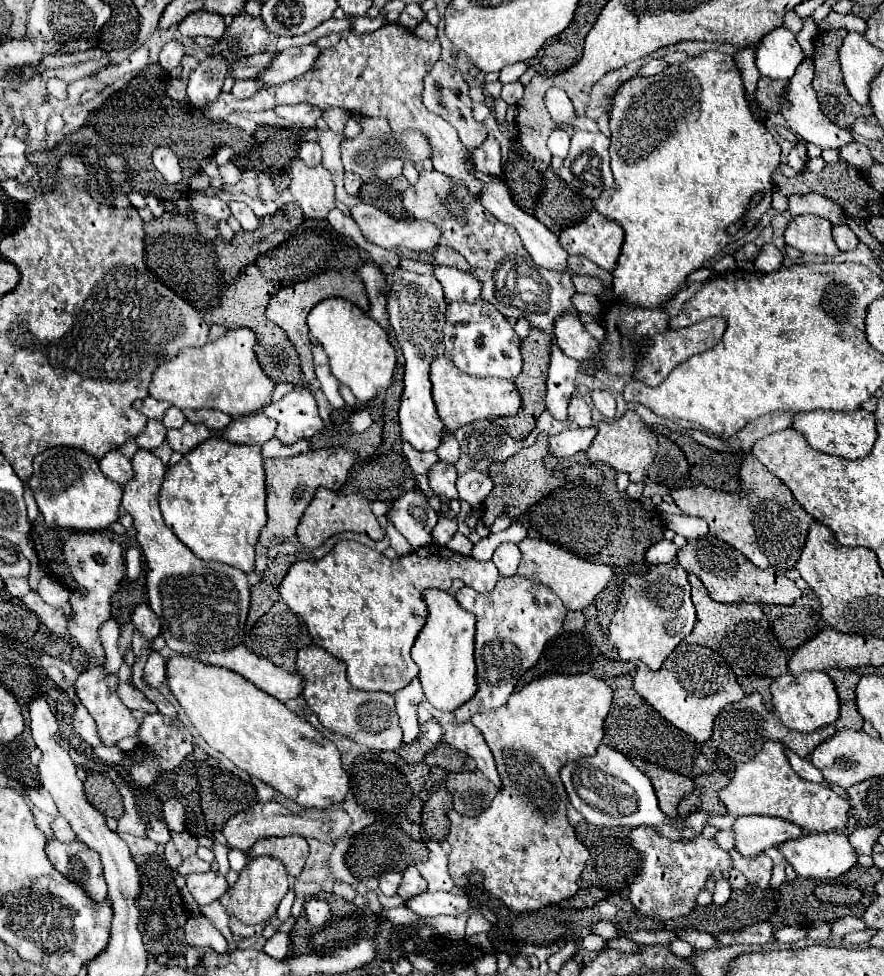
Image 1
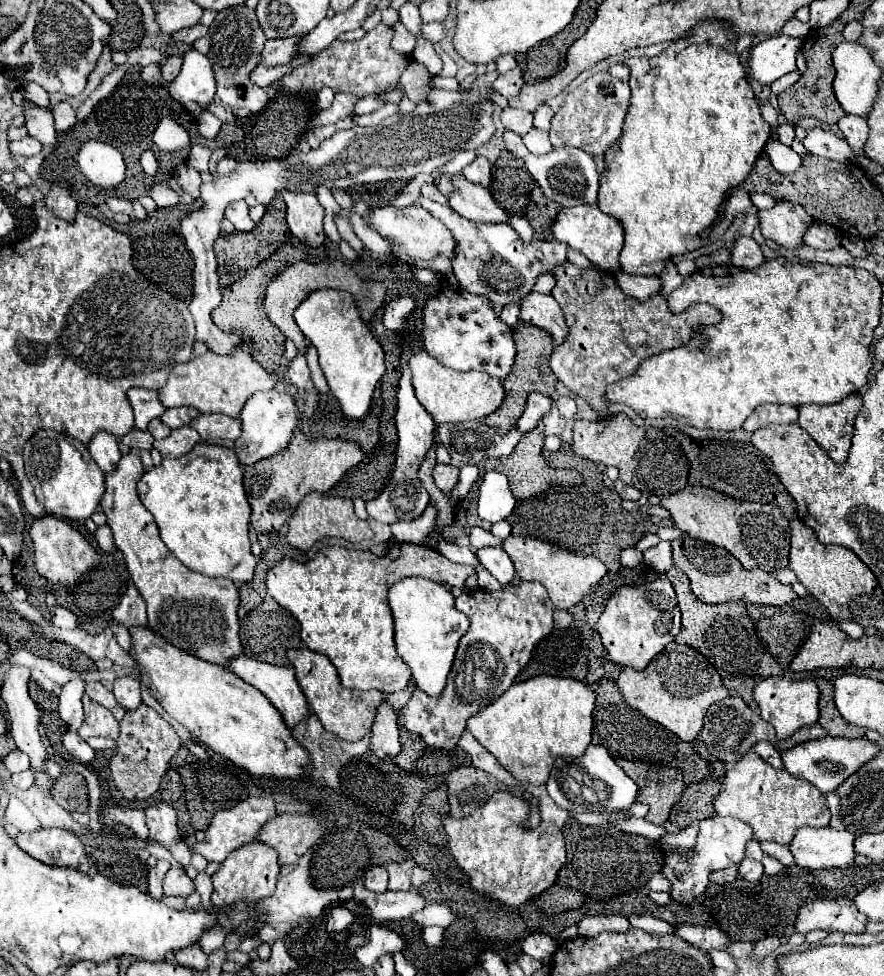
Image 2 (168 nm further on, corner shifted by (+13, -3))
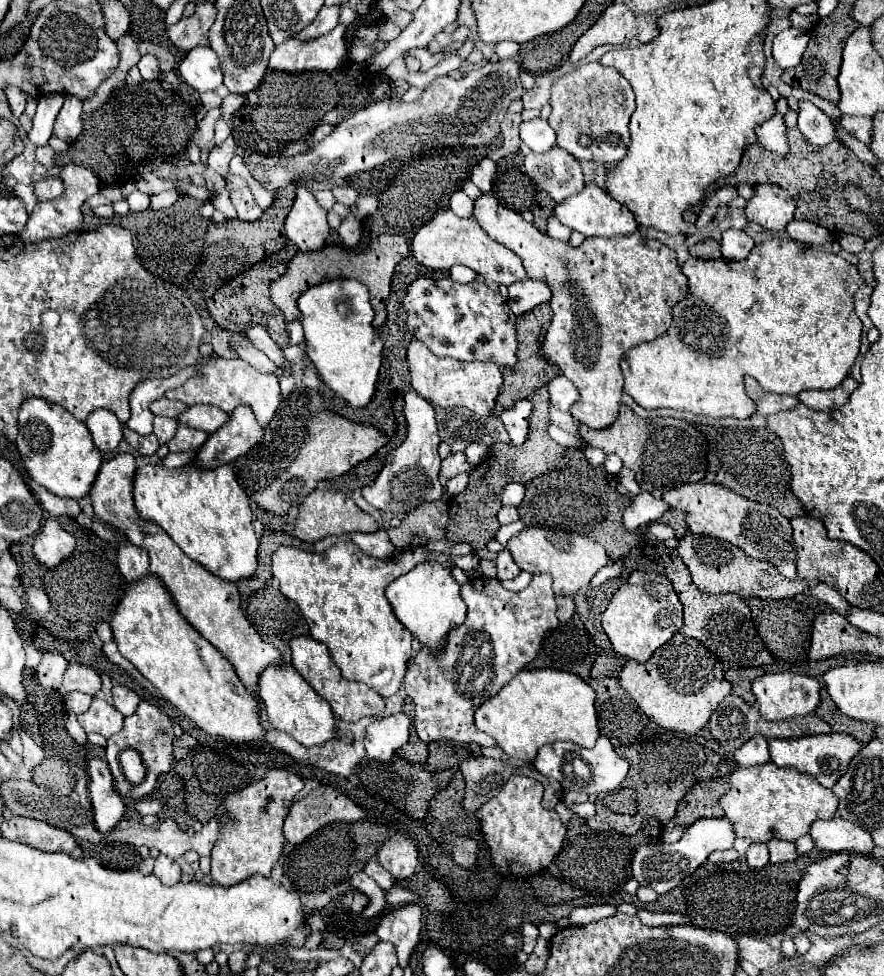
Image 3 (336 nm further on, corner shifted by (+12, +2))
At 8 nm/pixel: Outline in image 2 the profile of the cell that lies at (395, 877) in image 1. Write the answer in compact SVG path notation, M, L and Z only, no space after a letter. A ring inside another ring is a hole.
M372 867L366 877L364 877L364 885L370 889L370 891L376 891L376 893L384 893L388 889L388 873L386 873L386 867Z

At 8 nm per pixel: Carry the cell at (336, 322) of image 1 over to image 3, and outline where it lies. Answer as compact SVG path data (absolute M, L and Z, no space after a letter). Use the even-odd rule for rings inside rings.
M327 280L305 290L297 306L305 330L307 354L323 382L353 408L363 408L375 394L375 382L383 360L383 342L373 330L373 308L367 286L357 280Z

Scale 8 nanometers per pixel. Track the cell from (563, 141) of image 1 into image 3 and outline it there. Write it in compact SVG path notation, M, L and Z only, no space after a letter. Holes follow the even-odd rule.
M535 118L521 124L521 140L533 152L543 152L549 150L549 146L555 146L555 132L547 124L547 120Z

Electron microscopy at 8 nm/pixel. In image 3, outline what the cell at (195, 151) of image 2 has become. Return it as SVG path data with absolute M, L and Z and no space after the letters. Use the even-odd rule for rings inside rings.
M213 108L213 110L209 110L209 112L207 112L207 116L199 122L199 128L197 128L197 132L193 134L191 142L193 142L193 144L197 144L201 152L211 152L211 150L215 148L213 124L215 124L215 120L217 120L219 116L221 116L219 108Z

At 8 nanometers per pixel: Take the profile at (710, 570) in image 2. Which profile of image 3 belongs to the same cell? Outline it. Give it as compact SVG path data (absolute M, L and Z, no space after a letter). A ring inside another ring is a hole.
M687 532L683 538L679 538L677 552L679 552L681 560L685 562L685 566L689 568L693 584L705 594L735 592L735 594L749 596L749 598L795 598L793 594L809 592L807 580L795 578L791 582L785 576L781 576L777 572L777 568L771 566L769 562L753 560L753 558L745 556L743 550L739 550L723 540L715 540L711 536L699 536L699 534Z

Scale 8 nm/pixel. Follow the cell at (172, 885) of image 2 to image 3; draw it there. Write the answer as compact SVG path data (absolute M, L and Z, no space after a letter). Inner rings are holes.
M163 854L155 860L153 874L159 878L159 882L163 886L175 886L181 880L181 868L179 868L179 864L175 860L163 856Z

